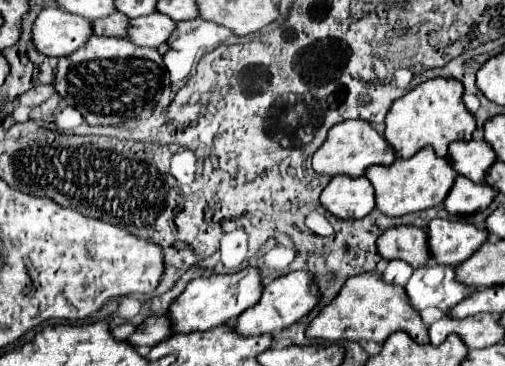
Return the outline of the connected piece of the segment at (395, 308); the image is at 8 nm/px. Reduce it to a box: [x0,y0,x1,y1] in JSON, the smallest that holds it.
[307,271,429,343]

